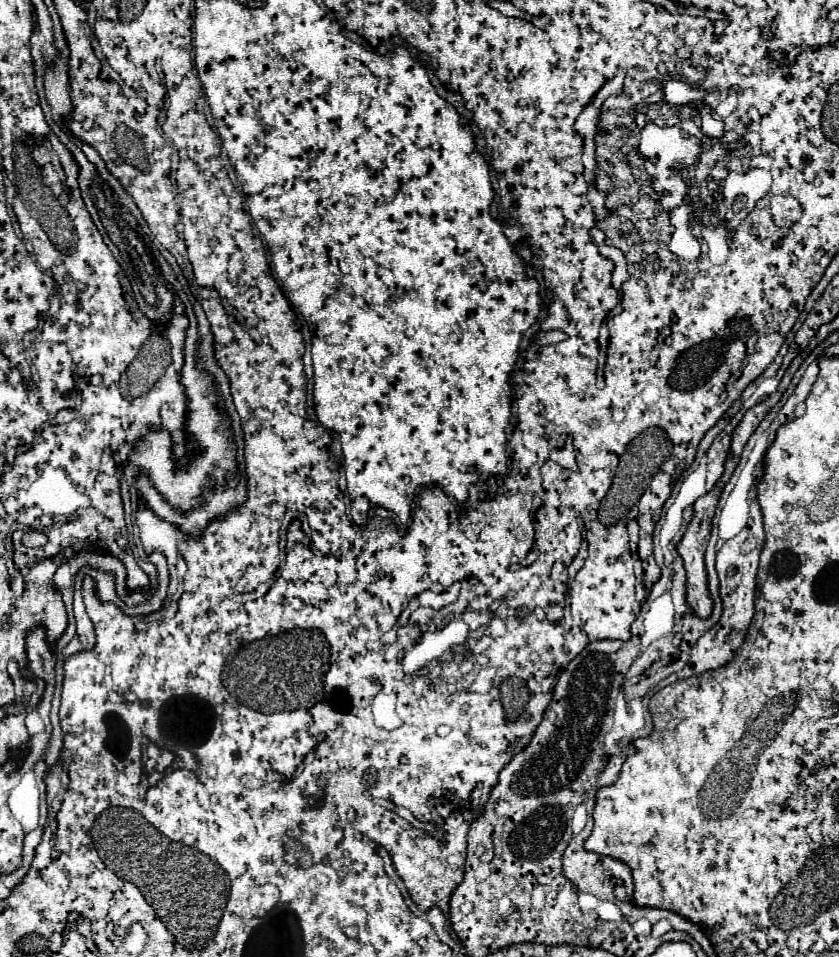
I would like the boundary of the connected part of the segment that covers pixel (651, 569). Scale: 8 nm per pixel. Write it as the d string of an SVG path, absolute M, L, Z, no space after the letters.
M650 556L650 560L648 560L648 562L646 562L646 560L642 560L642 558L640 559L642 561L642 566L645 573L646 589L649 590L650 586L656 583L659 579L658 578L659 567L657 566L657 564L654 564L655 560L654 558L652 558L652 556Z

